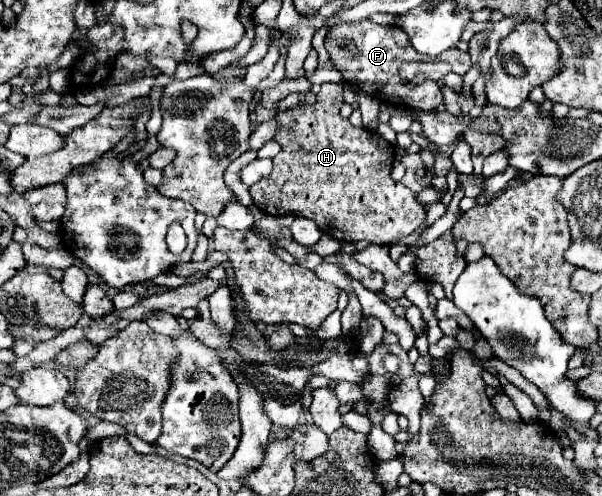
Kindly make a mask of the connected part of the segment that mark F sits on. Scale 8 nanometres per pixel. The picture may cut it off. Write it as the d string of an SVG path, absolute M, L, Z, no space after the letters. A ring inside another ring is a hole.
M371 20L355 26L337 26L329 30L325 48L331 56L333 66L341 72L343 80L369 96L377 96L379 102L411 110L435 110L443 102L441 86L437 82L425 82L413 88L401 82L399 66L403 62L409 62L411 58L419 60L419 52L415 52L407 34L403 34L403 30L399 30L397 26L381 26ZM347 44L353 44L357 52L349 52Z

